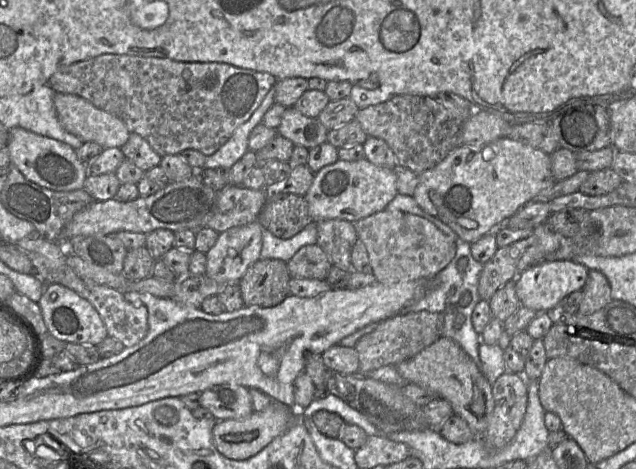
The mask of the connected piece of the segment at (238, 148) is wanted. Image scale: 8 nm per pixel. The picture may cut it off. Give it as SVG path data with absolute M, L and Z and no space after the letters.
M273 85L251 117L241 124L215 153L206 157L204 167L230 169L249 150L250 133L262 123L263 116L274 103L275 86Z

